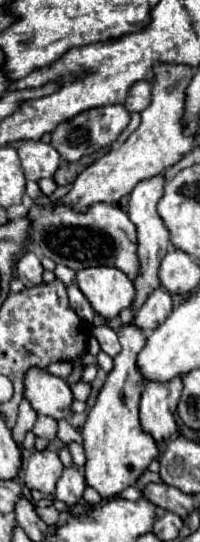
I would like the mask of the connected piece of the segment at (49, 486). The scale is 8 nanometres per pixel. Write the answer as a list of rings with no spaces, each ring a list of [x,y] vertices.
[[[51,450],[33,452],[27,460],[27,466],[23,470],[23,482],[29,490],[39,490],[43,494],[51,494],[55,490],[55,484],[59,476],[63,474],[63,464],[59,456]]]

